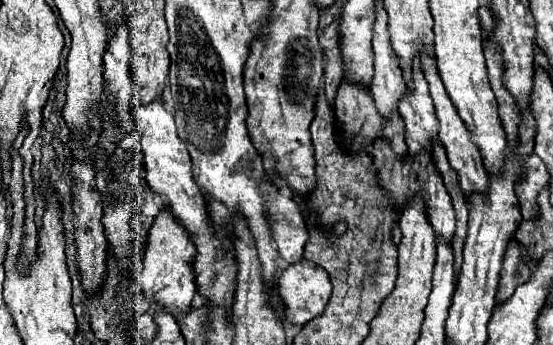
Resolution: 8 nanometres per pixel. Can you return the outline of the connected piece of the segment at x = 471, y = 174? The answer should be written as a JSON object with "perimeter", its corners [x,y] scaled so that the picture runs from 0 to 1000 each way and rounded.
{"perimeter":[[[763,151],[763,203],[767,220],[778,243],[778,278],[785,290],[785,313],[788,313],[788,336],[792,336],[792,388],[796,388],[796,412],[803,417],[807,441],[810,441],[810,470],[814,481],[825,493],[832,539],[846,574],[846,562],[854,557],[879,557],[882,551],[882,522],[879,522],[879,493],[872,475],[872,452],[864,441],[864,423],[850,406],[850,383],[843,383],[843,359],[835,359],[835,348],[828,348],[828,325],[821,325],[821,307],[814,296],[814,278],[807,278],[799,226],[792,220],[792,191],[788,191],[788,168],[781,168],[774,151]]]}

